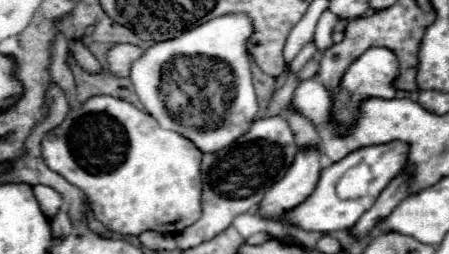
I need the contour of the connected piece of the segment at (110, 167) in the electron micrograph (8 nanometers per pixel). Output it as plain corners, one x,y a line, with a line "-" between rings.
94,96
82,106
72,108
64,124
48,132
42,140
42,156
54,172
86,194
94,216
108,230
120,236
140,236
148,230
178,234
194,224
194,220
200,216
202,152
184,136
162,130
148,112
142,112
124,100
112,96

